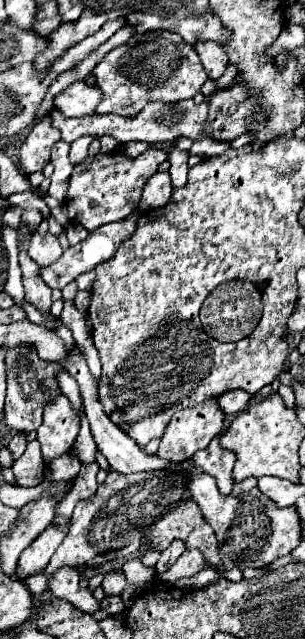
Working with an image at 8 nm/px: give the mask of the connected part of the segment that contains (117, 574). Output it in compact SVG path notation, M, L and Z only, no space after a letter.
M108 571L102 581L102 589L106 595L122 595L126 589L126 577L122 571Z

